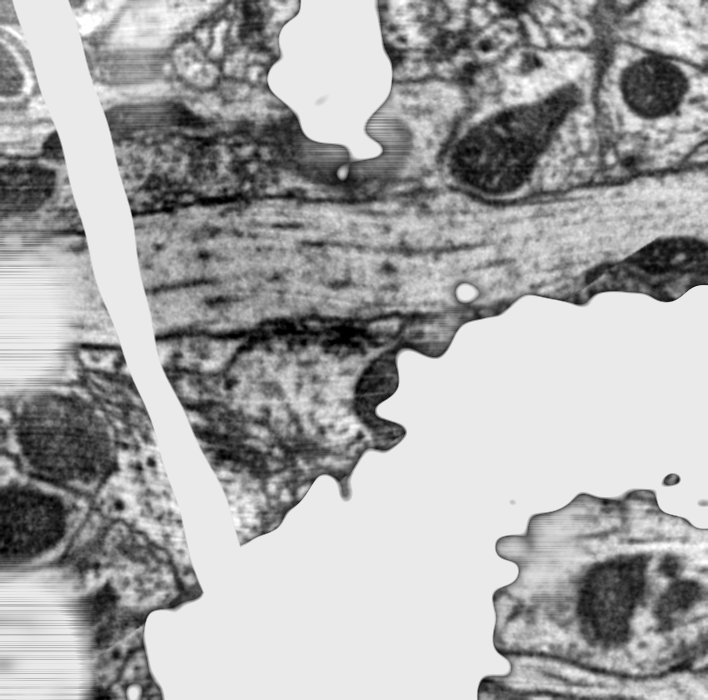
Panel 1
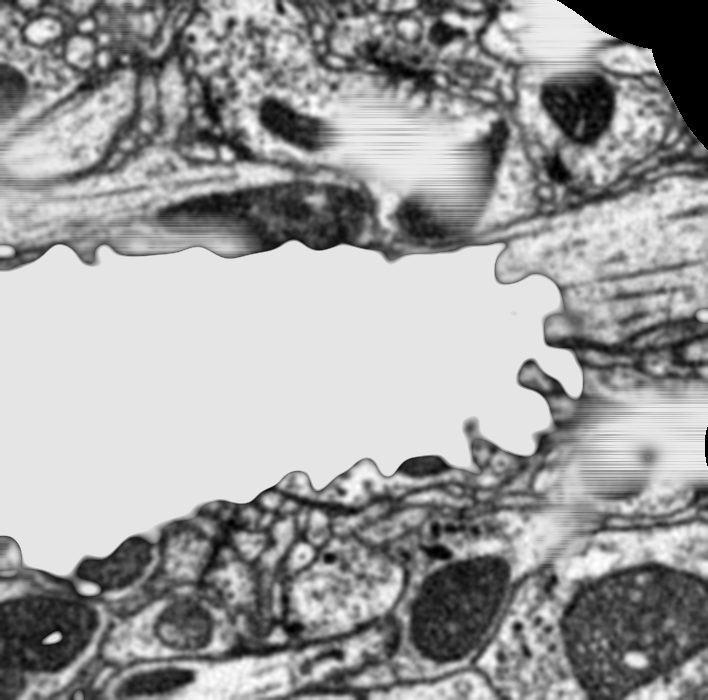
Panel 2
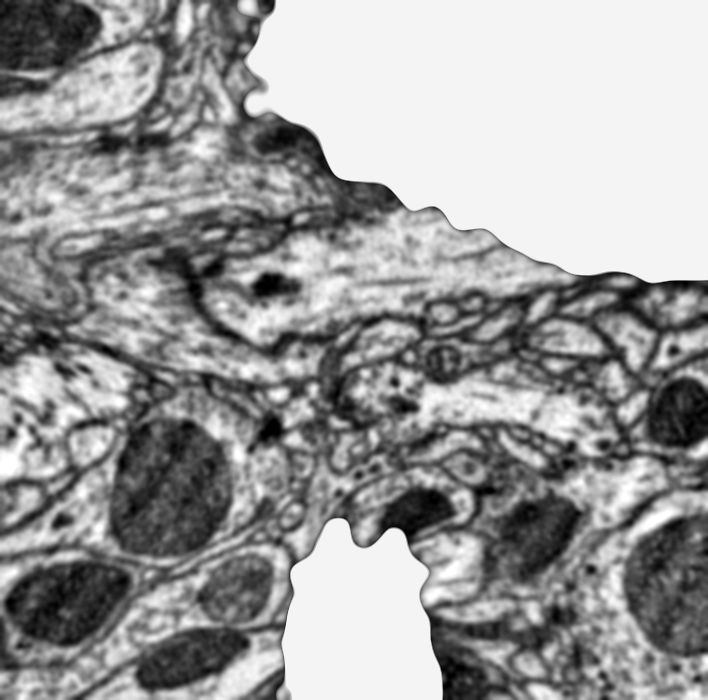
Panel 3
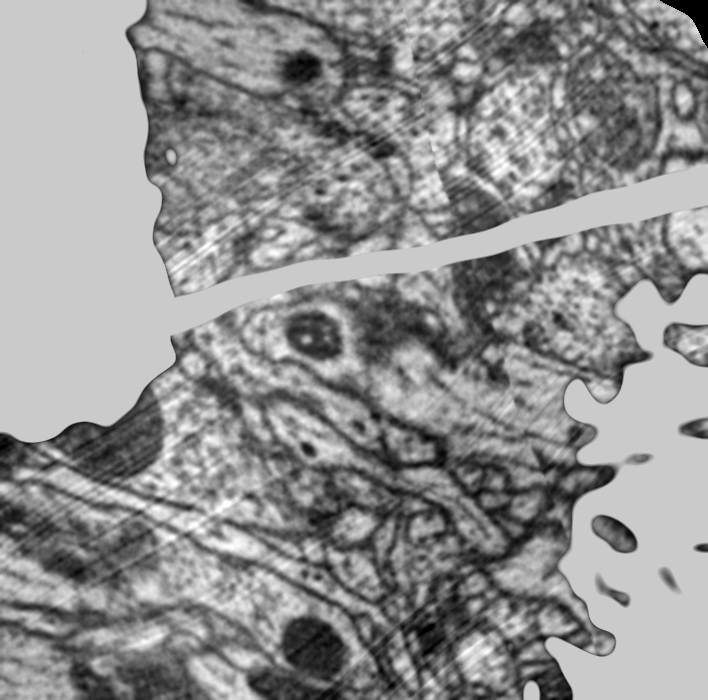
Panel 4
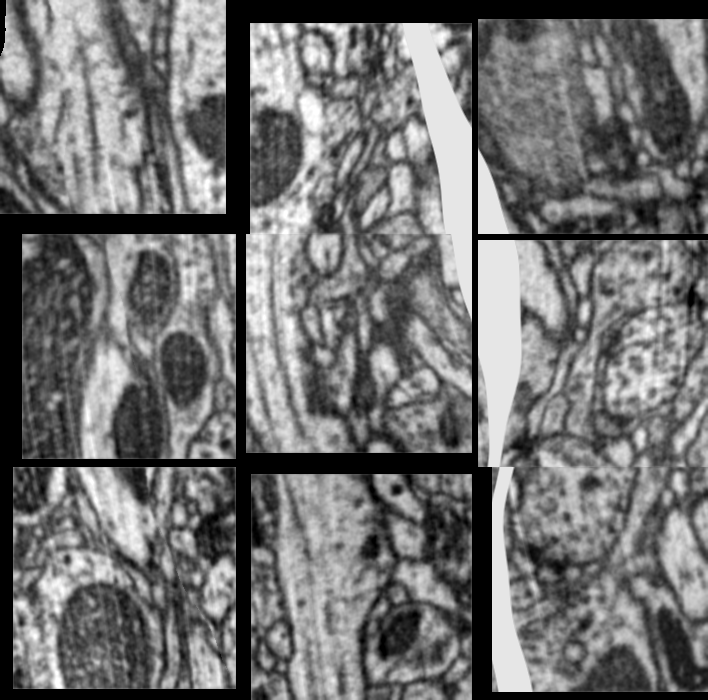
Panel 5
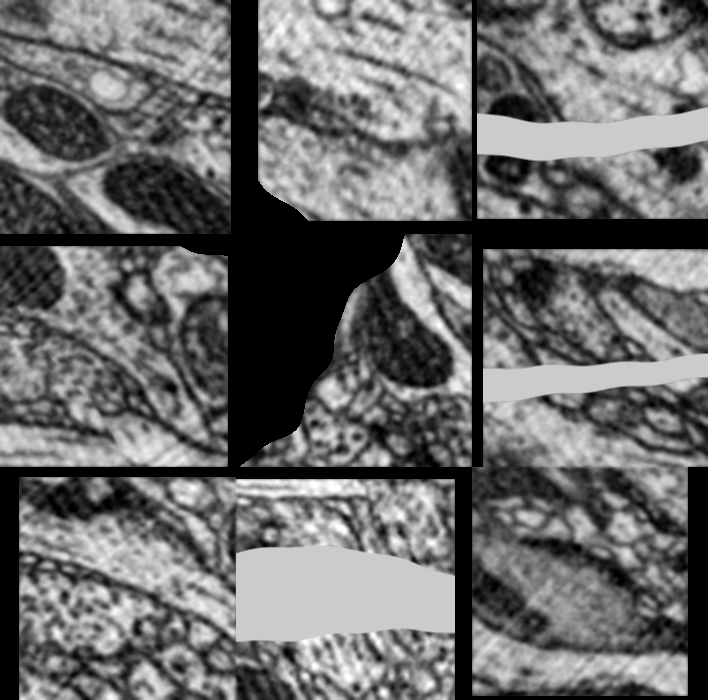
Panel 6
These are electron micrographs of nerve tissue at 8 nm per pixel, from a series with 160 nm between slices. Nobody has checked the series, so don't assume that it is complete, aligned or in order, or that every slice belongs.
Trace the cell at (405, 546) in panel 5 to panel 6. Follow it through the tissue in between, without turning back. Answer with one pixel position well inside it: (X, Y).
(196, 494)

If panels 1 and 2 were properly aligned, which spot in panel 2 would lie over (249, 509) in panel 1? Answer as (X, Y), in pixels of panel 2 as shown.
(264, 573)

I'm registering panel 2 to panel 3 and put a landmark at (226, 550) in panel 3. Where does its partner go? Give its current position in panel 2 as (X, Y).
(162, 590)

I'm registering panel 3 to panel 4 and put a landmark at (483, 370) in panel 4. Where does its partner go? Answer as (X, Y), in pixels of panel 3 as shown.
(390, 221)

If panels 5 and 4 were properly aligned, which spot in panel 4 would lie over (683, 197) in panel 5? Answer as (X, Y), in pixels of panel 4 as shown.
(368, 93)

